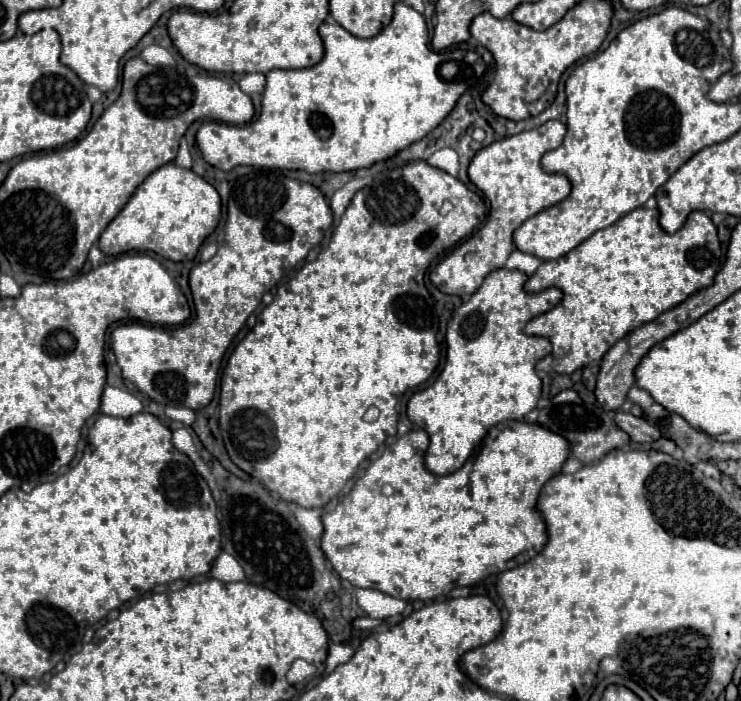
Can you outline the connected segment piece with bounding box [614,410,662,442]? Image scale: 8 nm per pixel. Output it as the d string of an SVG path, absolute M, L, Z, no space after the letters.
M618 410L616 412L616 424L628 432L628 436L634 440L634 442L654 442L662 436L660 428L656 424L650 424L648 420L640 418L640 416L634 416L630 412L622 412Z

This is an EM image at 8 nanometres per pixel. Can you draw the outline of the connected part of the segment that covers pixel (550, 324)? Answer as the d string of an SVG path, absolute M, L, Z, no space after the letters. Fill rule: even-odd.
M636 208L612 226L594 232L588 240L570 250L566 256L558 260L546 260L540 264L540 268L528 278L524 288L544 290L556 286L564 292L564 298L556 308L532 318L526 324L526 334L542 338L548 336L548 340L552 342L554 370L562 374L572 374L574 370L584 368L590 362L602 360L608 348L616 344L620 338L624 338L628 332L656 320L662 312L682 304L700 288L708 288L714 282L714 276L720 270L720 266L722 254L718 232L710 216L706 216L706 212L692 212L686 224L676 234L666 234L658 224L658 210Z

